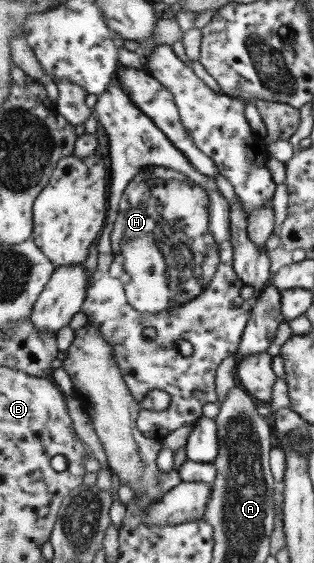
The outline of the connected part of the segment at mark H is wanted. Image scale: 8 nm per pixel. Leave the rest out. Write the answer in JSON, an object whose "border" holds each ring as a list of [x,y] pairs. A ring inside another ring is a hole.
{"border":[[[114,80],[106,92],[99,95],[94,106],[94,115],[97,121],[101,123],[109,137],[109,158],[112,161],[111,173],[113,173],[113,180],[111,180],[111,195],[110,204],[113,209],[107,214],[107,223],[114,223],[114,225],[106,225],[103,229],[103,237],[99,239],[99,260],[97,261],[96,270],[89,278],[89,288],[86,295],[86,303],[83,304],[82,313],[85,314],[87,324],[95,326],[103,339],[106,339],[113,348],[115,353],[115,361],[117,367],[123,375],[123,379],[127,382],[127,388],[130,389],[133,398],[137,402],[147,400],[147,393],[153,389],[161,389],[163,392],[169,394],[171,398],[170,406],[164,411],[152,411],[150,408],[142,409],[139,413],[138,429],[142,431],[143,435],[153,440],[165,439],[165,436],[170,435],[173,431],[187,427],[187,425],[194,425],[194,423],[203,417],[203,407],[207,403],[215,403],[217,401],[217,385],[215,385],[215,373],[217,367],[227,359],[227,357],[235,356],[242,344],[243,334],[247,327],[250,315],[252,312],[252,300],[245,300],[241,297],[241,289],[246,283],[238,276],[234,268],[234,242],[231,229],[231,204],[229,200],[223,197],[223,193],[217,187],[217,181],[214,177],[199,173],[197,169],[191,164],[189,158],[175,147],[175,144],[161,131],[153,120],[141,111],[135,105],[134,99],[130,98],[128,91]],[[147,327],[153,327],[156,331],[153,340],[148,339],[143,335],[143,331]],[[177,339],[185,339],[192,344],[193,351],[189,356],[181,355],[175,348],[175,341]]]}

